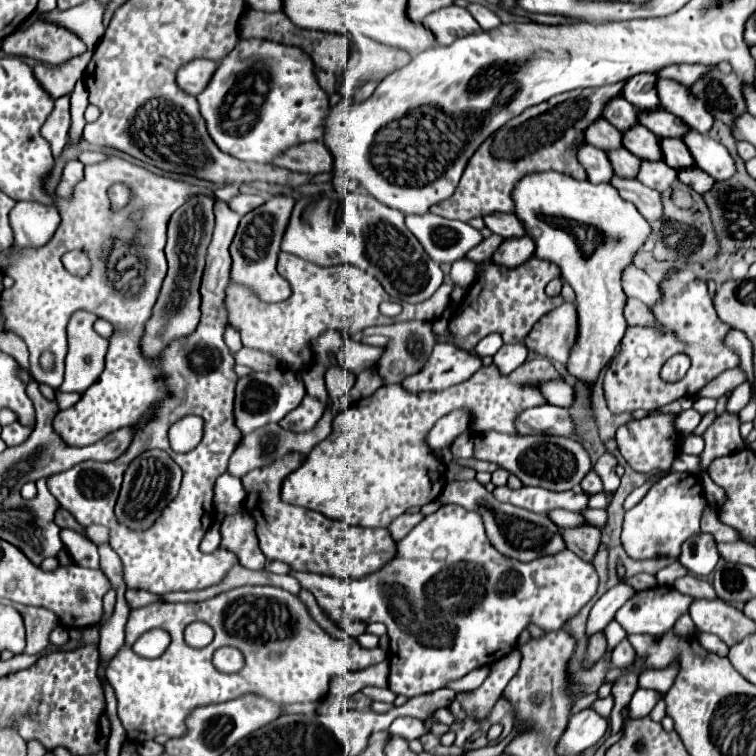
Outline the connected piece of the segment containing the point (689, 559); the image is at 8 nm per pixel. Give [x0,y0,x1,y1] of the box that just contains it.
[680,534,718,576]

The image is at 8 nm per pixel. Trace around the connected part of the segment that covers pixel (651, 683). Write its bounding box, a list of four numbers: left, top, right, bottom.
[638,664,676,698]

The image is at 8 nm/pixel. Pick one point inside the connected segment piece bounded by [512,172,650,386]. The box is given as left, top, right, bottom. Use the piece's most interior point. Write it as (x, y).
(587, 229)

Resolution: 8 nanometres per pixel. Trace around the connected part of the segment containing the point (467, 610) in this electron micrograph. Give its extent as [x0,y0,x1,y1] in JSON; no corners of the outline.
[290,504,598,698]

